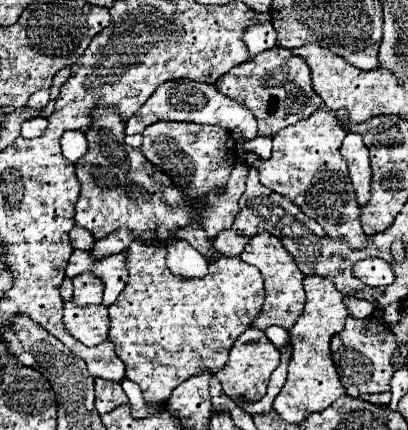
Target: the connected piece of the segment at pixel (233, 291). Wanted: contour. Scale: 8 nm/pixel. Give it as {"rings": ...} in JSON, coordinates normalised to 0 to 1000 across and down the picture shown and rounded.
{"rings":[[[324,560],[309,579],[309,626],[314,653],[289,695],[265,714],[270,728],[270,779],[265,788],[284,802],[284,826],[309,849],[309,877],[343,895],[358,937],[407,937],[417,914],[471,867],[490,858],[515,858],[529,867],[559,840],[564,807],[603,770],[603,760],[627,742],[647,705],[647,667],[637,630],[623,616],[598,612],[588,598],[559,602],[539,598],[515,607],[510,640],[480,653],[441,649],[412,635],[407,621],[407,574],[402,570],[348,570]]]}

